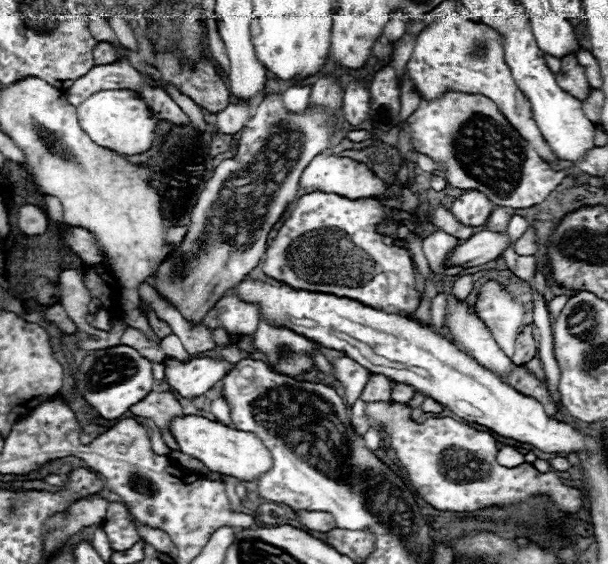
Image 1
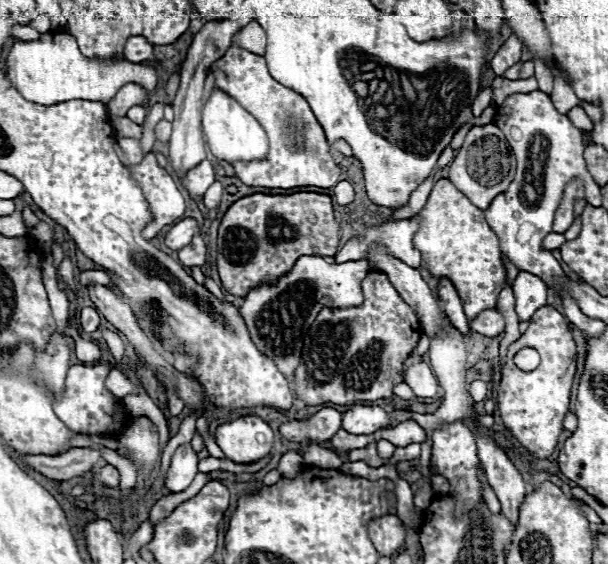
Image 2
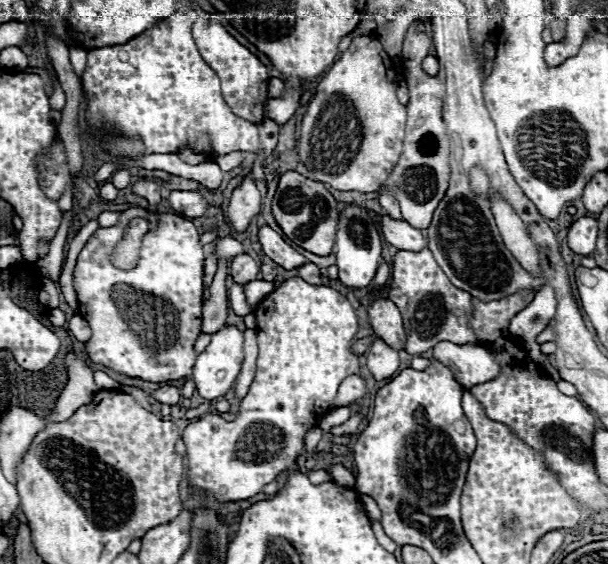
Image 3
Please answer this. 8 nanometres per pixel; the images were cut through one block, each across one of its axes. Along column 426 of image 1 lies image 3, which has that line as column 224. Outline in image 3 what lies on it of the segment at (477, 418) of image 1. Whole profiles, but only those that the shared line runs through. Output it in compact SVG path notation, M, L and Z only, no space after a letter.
M224 326L220 332L212 334L212 340L208 344L208 348L196 358L194 370L192 370L192 378L196 382L196 390L202 398L206 400L220 400L226 396L228 390L234 388L236 376L240 372L242 366L242 342L244 336L236 326Z

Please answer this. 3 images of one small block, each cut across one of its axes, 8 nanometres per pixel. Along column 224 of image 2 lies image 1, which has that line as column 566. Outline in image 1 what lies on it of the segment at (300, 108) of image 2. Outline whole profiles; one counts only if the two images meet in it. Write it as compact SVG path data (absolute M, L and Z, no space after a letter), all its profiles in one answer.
M566 54L560 58L560 72L556 72L556 80L558 80L558 86L568 92L570 96L578 98L578 100L586 100L592 86L588 84L588 78L586 78L586 72L584 68L578 64L576 56L574 54Z

